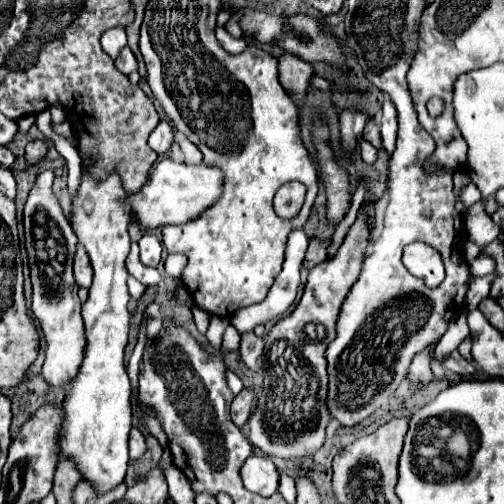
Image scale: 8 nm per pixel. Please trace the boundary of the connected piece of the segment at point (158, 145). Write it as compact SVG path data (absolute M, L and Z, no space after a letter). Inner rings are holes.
M162 120L160 126L154 128L154 132L150 134L148 144L150 144L160 156L166 154L166 152L172 148L172 144L174 144L174 130L172 130L172 126L170 126L168 120Z

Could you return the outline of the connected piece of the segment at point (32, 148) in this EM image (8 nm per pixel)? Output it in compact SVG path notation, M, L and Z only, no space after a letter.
M34 140L34 142L30 142L28 146L26 146L26 154L24 154L24 158L26 158L26 164L38 164L44 156L46 156L46 150L48 150L48 142L44 142L44 140Z

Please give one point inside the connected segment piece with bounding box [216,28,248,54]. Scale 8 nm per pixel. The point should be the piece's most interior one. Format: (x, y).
(235, 45)

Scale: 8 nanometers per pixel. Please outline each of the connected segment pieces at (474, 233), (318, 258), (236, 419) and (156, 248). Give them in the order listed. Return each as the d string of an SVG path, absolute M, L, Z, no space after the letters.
M482 202L474 204L468 210L465 225L469 239L481 248L497 239L500 232L500 227L494 224L491 217L486 213Z
M310 238L310 246L306 252L306 258L302 262L302 266L306 270L312 270L316 264L324 262L328 258L328 248L332 246L332 238L328 240L320 240L320 238Z
M244 388L232 402L232 422L242 428L248 420L248 414L252 410L252 400L254 400L254 392Z
M144 234L138 242L140 246L140 260L146 264L146 266L158 266L160 258L162 258L162 242L152 236L152 234Z

